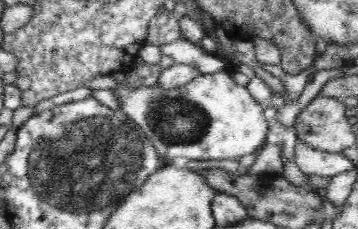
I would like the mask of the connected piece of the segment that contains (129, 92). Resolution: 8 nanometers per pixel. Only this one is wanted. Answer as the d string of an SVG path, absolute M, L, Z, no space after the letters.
M219 71L215 74L199 75L190 83L171 89L163 87L119 87L117 89L121 111L127 113L136 125L141 128L147 139L154 143L160 156L170 159L187 157L197 161L207 159L236 159L242 155L257 153L268 139L269 126L261 105L250 95L247 87L235 83L230 71Z

